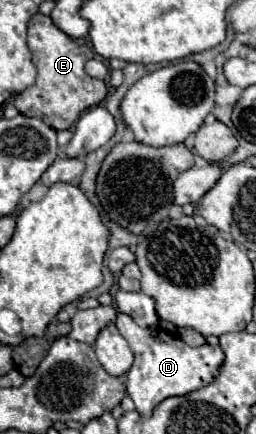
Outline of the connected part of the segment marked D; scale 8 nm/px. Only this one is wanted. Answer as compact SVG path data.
M118 314L116 328L120 330L120 334L126 338L126 342L134 352L134 364L128 372L126 392L134 400L136 410L142 416L150 416L152 410L170 396L182 396L210 384L216 378L218 368L224 360L224 352L220 346L204 344L192 348L186 342L182 342L176 334L140 328L132 318L128 318L128 314Z

